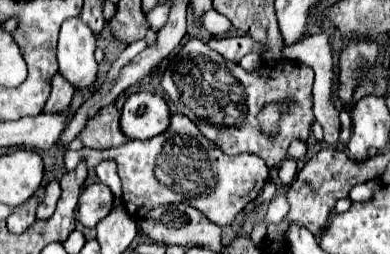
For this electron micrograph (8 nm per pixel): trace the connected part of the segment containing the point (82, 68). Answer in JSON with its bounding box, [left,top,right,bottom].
[57,17,97,89]

